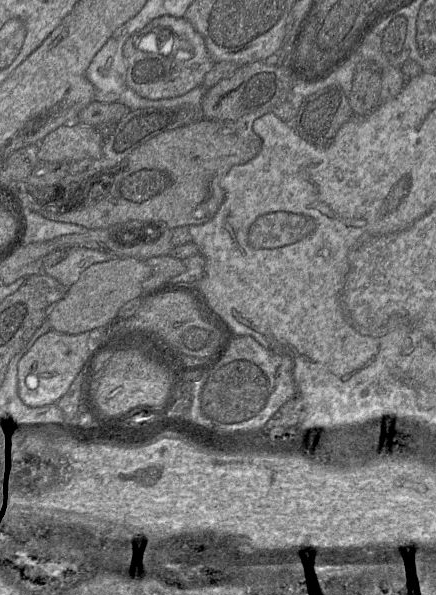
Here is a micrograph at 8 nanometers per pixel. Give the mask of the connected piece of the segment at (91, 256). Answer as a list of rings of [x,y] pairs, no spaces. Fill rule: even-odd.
[[[74,247],[68,250],[67,256],[58,264],[44,268],[48,276],[55,278],[66,287],[71,287],[80,277],[81,273],[93,264],[117,259],[114,254],[85,247]]]

